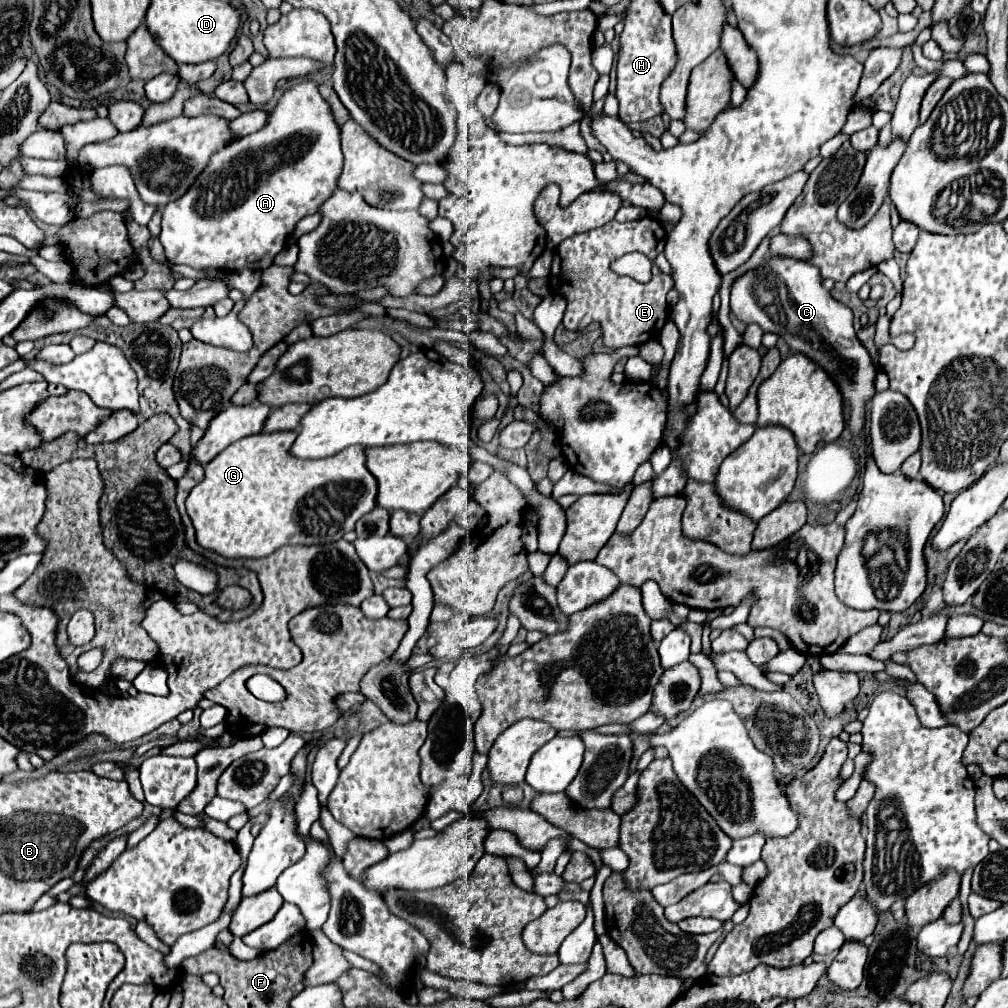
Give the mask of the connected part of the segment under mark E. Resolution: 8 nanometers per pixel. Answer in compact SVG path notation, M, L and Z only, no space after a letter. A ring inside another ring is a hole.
M645 216L633 222L611 220L601 228L563 240L557 246L549 272L551 290L555 290L567 300L563 326L567 330L579 332L591 322L599 322L603 344L613 350L657 338L669 316L665 294L673 288L673 278L669 274L663 274L653 264L653 278L647 284L639 284L629 276L615 274L611 270L611 262L615 262L627 252L641 252L649 260L655 260L655 256L663 252L665 238L667 232L663 224L657 218Z

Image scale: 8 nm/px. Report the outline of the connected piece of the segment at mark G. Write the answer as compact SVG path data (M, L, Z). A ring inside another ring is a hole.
M295 432L253 434L227 446L205 466L205 478L189 492L185 504L195 526L197 544L223 558L263 558L281 546L317 546L341 540L355 528L355 522L375 508L377 482L365 468L361 446L349 446L337 456L299 460L289 456Z

